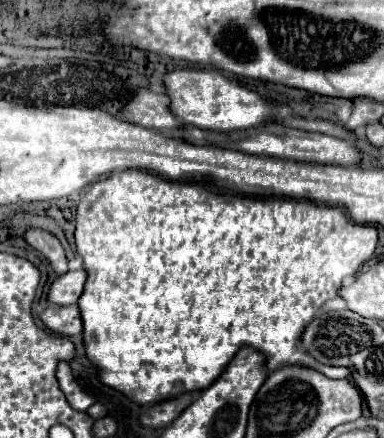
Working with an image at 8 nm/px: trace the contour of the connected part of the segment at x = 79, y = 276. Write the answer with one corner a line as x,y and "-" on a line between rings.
84,269
68,271
60,277
56,277
56,281
50,285
48,301
56,303
56,305
74,305
84,291
84,283
86,283

